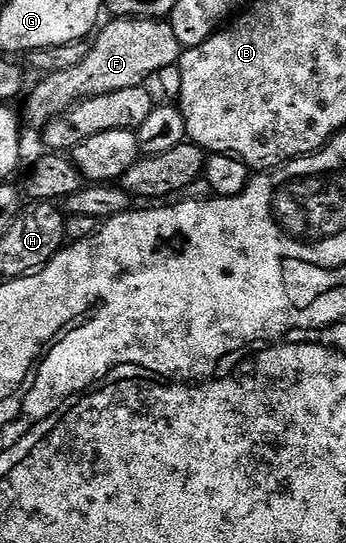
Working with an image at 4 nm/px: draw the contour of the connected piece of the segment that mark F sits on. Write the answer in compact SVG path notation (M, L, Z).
M115 17L105 25L94 34L89 55L77 63L77 67L46 74L42 78L43 82L31 94L26 94L27 106L21 109L21 117L35 131L42 131L50 121L63 116L85 99L118 89L146 86L150 77L152 80L162 68L178 65L179 58L183 56L183 44L177 39L170 20L157 17Z

